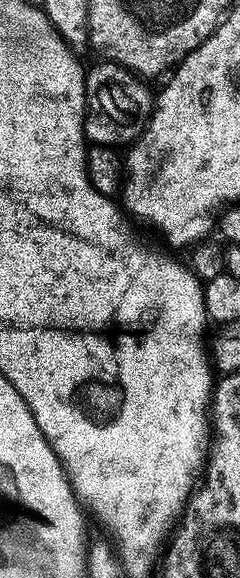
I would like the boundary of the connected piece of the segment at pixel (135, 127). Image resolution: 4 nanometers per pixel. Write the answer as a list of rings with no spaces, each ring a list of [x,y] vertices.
[[[99,62],[84,77],[84,134],[92,144],[128,146],[144,131],[154,107],[154,96],[143,79],[111,62]]]

